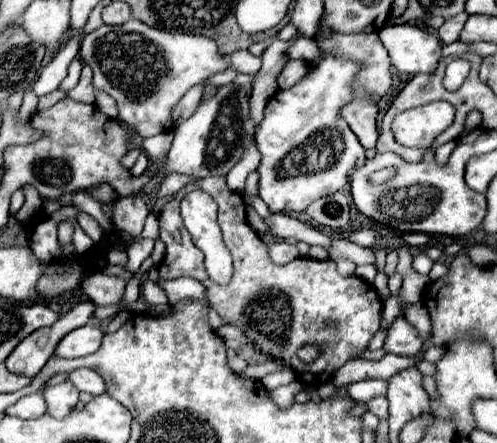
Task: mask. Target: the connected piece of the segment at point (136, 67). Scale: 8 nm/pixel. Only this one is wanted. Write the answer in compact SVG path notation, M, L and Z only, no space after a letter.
M138 20L120 26L100 26L84 36L80 46L82 60L94 70L94 88L116 100L120 122L138 136L156 136L172 126L172 110L180 98L196 84L230 68L212 38L194 34L172 34L150 28Z

